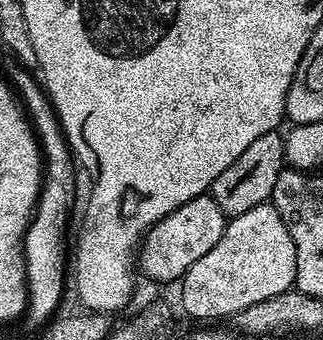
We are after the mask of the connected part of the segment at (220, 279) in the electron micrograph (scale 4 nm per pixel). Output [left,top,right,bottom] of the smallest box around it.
[179,203,296,322]

